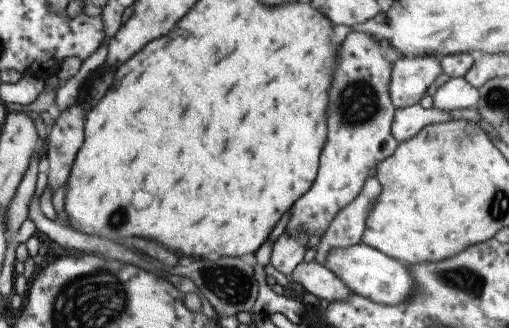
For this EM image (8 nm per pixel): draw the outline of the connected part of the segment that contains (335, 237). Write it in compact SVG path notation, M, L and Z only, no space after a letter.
M375 177L365 179L361 192L337 212L335 218L327 224L323 236L319 238L318 244L312 251L317 264L323 267L329 250L347 248L360 242L367 214L371 212L379 192L381 192L380 184Z

